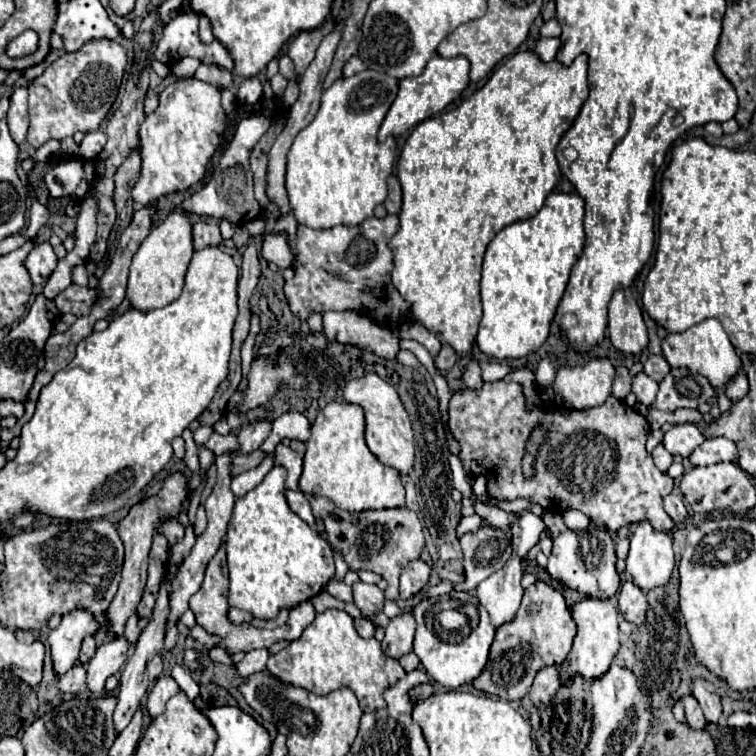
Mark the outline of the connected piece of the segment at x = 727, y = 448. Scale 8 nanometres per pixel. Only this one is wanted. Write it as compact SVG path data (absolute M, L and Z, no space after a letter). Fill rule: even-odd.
M711 438L691 452L689 462L693 466L707 466L707 464L717 464L717 462L737 462L737 448L727 438Z

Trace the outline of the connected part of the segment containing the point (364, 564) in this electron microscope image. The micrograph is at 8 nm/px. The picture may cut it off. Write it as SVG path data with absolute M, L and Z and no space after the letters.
M313 496L311 508L315 518L323 518L327 540L337 546L351 570L371 570L387 580L385 598L399 598L399 572L409 562L419 558L423 550L423 532L417 514L409 508L385 508L385 510L365 510L359 514L345 512L337 508L329 498Z

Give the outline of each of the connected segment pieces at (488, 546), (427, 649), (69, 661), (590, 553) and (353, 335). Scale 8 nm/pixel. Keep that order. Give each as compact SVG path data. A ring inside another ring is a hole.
M481 526L475 532L461 536L465 556L465 580L455 590L473 590L481 580L491 576L511 556L511 540L507 532L493 526Z
M425 600L425 602L419 602L415 606L417 632L415 632L415 640L413 640L413 652L419 656L421 664L427 670L427 674L435 682L439 682L441 686L455 690L455 688L461 688L465 684L471 684L483 672L483 668L487 666L489 648L491 648L491 642L493 642L493 636L495 636L495 628L489 622L487 610L485 608L479 608L479 624L477 624L477 628L473 628L471 634L465 636L459 644L451 644L451 642L441 640L439 634L435 634L433 630L427 628L425 616L427 616L427 610L431 608L431 604L433 604L433 600Z
M75 608L73 612L63 614L61 624L49 634L53 668L57 676L65 674L69 668L77 664L83 638L95 636L99 628L101 628L101 622L89 610Z
M591 524L585 530L565 530L553 538L553 550L549 556L547 572L553 580L559 580L569 588L579 590L581 594L611 598L621 586L615 562L617 554L611 534L605 528L597 528L595 524Z
M357 310L325 312L323 332L329 340L355 344L383 358L395 358L399 352L399 338L389 328L379 326L373 318Z

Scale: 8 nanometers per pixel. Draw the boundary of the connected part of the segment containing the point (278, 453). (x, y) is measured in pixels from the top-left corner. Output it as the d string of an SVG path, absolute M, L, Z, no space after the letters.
M280 443L276 447L274 463L283 466L287 470L286 489L299 490L298 481L303 469L302 457L289 446Z

